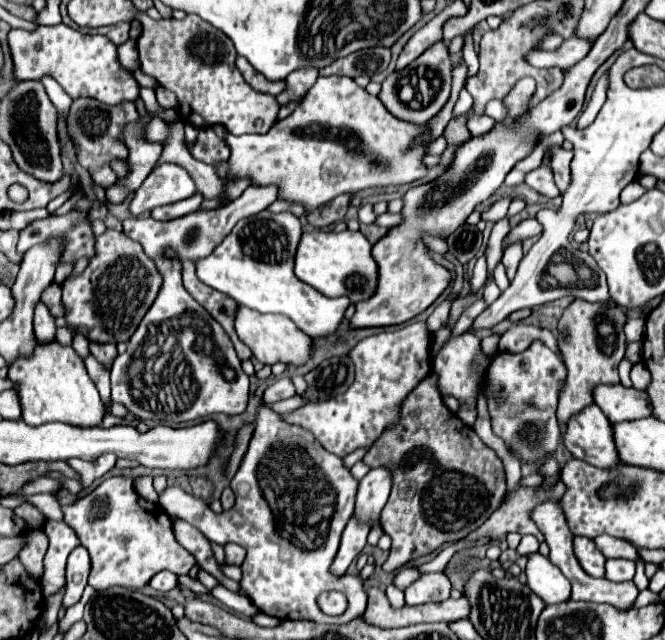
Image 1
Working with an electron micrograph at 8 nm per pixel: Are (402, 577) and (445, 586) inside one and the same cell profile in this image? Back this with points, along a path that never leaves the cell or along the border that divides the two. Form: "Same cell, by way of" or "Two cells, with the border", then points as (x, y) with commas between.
Two cells, with the border (403, 588), (409, 587), (411, 584), (413, 584), (413, 582), (416, 582), (419, 578), (421, 578), (422, 575)

